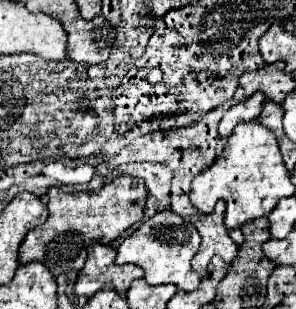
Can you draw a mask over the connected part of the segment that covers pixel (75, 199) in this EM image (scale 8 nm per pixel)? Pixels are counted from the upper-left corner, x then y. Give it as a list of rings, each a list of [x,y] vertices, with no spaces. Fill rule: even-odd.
[[[117,176],[95,192],[61,192],[51,188],[47,192],[49,218],[43,226],[33,228],[19,248],[19,262],[41,262],[53,276],[79,272],[87,258],[87,248],[93,242],[109,244],[127,228],[143,218],[147,188],[145,182],[133,176]]]

